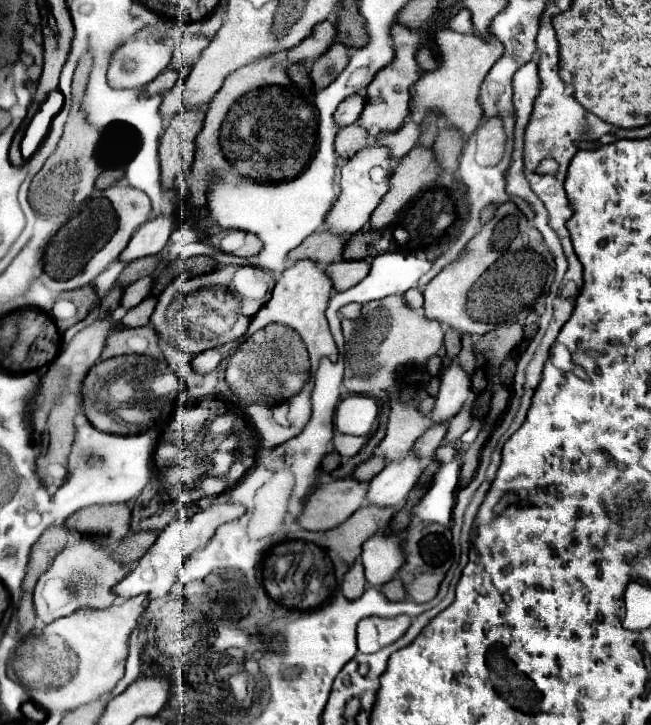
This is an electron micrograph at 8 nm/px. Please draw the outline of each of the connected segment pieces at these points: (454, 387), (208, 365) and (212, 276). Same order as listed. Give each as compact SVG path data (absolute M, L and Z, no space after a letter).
M452 363L442 375L436 405L430 413L432 425L436 425L436 421L450 421L464 407L468 397L470 397L470 377L458 367L458 363Z
M210 349L210 351L204 351L204 353L200 353L200 355L196 355L192 359L192 369L194 369L194 373L208 375L218 367L220 361L222 361L220 351L218 349Z
M226 265L226 267L220 267L220 269L212 271L212 273L206 273L206 275L190 279L188 285L180 287L180 291L186 293L186 291L198 289L202 285L222 285L226 289L232 289L232 277L234 277L234 265Z

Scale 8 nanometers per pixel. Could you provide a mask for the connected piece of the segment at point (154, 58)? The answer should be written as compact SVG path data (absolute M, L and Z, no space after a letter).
M142 35L118 47L108 67L108 85L114 89L140 89L160 75L174 53L174 45Z

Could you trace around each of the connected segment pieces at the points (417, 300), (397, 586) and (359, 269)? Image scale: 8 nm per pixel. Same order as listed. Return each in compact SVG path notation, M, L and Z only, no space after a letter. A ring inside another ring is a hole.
M408 289L404 293L404 301L408 301L408 307L412 307L412 309L420 309L424 305L424 297L418 289Z
M392 579L392 581L384 583L384 585L380 587L380 591L384 593L384 597L388 597L388 601L402 601L402 599L408 599L400 579Z
M338 261L328 265L324 271L330 277L334 291L346 291L368 275L370 263L368 261Z

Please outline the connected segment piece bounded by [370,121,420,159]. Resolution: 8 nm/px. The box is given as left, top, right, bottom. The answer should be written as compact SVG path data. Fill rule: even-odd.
M404 121L404 125L394 133L378 133L370 137L370 145L384 145L392 159L402 159L418 141L420 125L414 121Z

